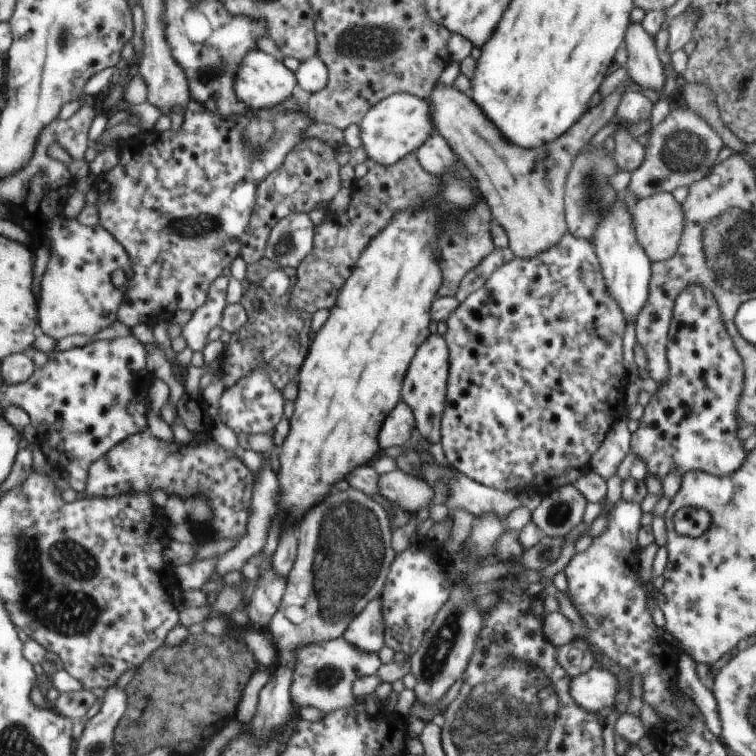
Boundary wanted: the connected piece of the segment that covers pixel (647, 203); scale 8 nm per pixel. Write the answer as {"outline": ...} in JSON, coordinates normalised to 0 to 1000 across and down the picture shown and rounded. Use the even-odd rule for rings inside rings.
{"outline":[[[868,255],[861,261],[843,265],[835,283],[839,286],[845,320],[862,348],[881,347],[893,339],[905,302],[905,280],[902,272],[892,265],[889,255]]]}

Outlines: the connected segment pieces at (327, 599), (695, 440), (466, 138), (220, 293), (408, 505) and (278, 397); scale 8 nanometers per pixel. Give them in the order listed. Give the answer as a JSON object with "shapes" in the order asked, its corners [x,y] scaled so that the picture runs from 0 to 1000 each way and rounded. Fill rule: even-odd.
{"shapes":[[[[470,646],[444,649],[433,663],[423,664],[421,669],[409,676],[392,694],[394,710],[393,734],[389,751],[380,762],[378,780],[365,812],[357,821],[357,837],[365,854],[365,878],[358,885],[354,905],[347,909],[339,927],[339,940],[333,947],[331,963],[337,967],[339,976],[347,984],[357,981],[365,971],[365,963],[376,960],[386,950],[386,922],[384,909],[386,896],[393,884],[392,862],[402,854],[421,852],[450,844],[463,831],[464,823],[480,810],[492,791],[501,790],[513,769],[513,749],[521,743],[521,728],[516,722],[516,688],[511,683],[511,673],[484,656],[481,651]],[[384,800],[396,800],[406,810],[405,817],[397,825],[389,825],[378,817],[376,810],[384,810]]],[[[910,377],[907,384],[899,388],[897,397],[894,398],[892,423],[888,425],[886,431],[886,448],[882,452],[882,472],[886,475],[886,499],[881,505],[876,505],[868,516],[868,521],[862,521],[860,533],[852,538],[852,548],[847,553],[847,563],[835,574],[835,597],[854,614],[854,622],[857,622],[857,630],[870,632],[877,636],[878,632],[889,624],[889,622],[897,622],[899,630],[914,626],[915,623],[931,623],[937,627],[947,630],[966,630],[971,627],[974,622],[984,614],[988,608],[989,597],[984,593],[983,585],[976,581],[975,571],[979,565],[976,558],[976,533],[979,524],[981,524],[981,511],[984,511],[984,481],[979,468],[968,452],[967,444],[963,444],[960,439],[960,429],[955,426],[955,418],[952,418],[952,410],[950,410],[950,402],[942,392],[939,384],[934,384],[926,377]]],[[[831,102],[807,127],[784,139],[783,146],[778,146],[743,181],[712,196],[692,196],[672,188],[638,143],[632,143],[634,138],[614,124],[614,120],[601,112],[575,112],[566,131],[575,173],[591,184],[610,217],[618,221],[622,230],[628,231],[638,263],[648,274],[652,290],[672,311],[672,327],[680,340],[706,341],[709,336],[722,335],[751,310],[746,286],[746,246],[751,228],[759,217],[759,209],[771,201],[783,181],[815,157],[815,146],[828,116],[835,111],[837,108]]],[[[291,364],[275,381],[272,399],[261,407],[251,423],[241,433],[241,447],[245,455],[255,466],[272,463],[275,442],[295,423],[295,413],[299,407],[299,384],[303,366]]],[[[529,620],[504,627],[500,634],[501,652],[519,668],[534,677],[562,681],[574,661],[574,646],[558,631],[537,627]]],[[[347,487],[333,489],[331,495],[317,500],[310,511],[298,515],[288,532],[288,556],[294,556],[312,575],[362,571],[365,561],[373,556],[373,537],[376,537],[376,526],[368,515],[352,489]]]]}

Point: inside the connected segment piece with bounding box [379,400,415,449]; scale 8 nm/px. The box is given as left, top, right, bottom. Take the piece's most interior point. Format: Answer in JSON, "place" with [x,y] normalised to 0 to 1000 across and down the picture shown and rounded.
{"place":[528,569]}

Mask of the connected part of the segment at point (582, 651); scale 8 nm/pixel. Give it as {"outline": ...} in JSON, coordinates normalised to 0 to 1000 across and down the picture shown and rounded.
{"outline":[[[762,844],[751,852],[738,856],[735,870],[738,878],[758,899],[762,894],[778,889],[788,878],[782,856],[770,844]]]}

